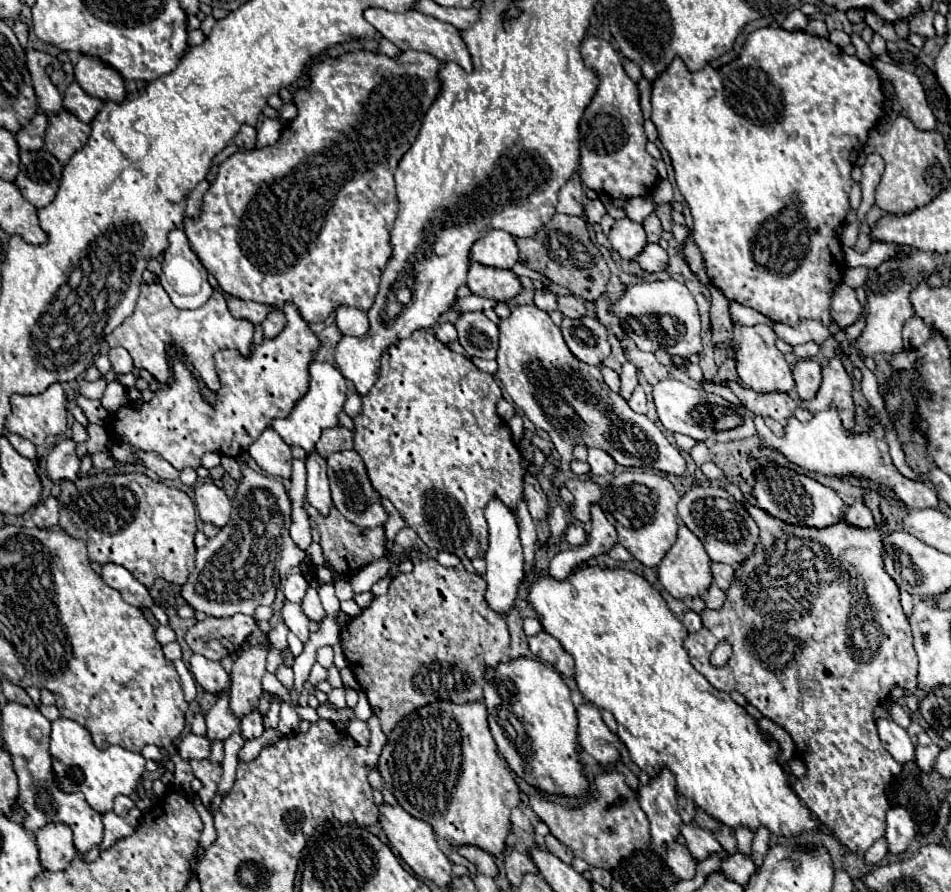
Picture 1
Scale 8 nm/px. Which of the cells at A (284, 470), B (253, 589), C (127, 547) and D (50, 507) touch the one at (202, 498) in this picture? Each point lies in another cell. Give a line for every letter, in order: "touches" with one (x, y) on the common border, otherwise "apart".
A: apart
B: touches (229, 515)
C: touches (195, 508)
D: apart

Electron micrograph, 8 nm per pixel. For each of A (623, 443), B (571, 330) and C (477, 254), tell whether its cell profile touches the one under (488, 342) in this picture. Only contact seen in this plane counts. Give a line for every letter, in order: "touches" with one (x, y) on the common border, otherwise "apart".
A: touches (498, 341)
B: apart
C: apart

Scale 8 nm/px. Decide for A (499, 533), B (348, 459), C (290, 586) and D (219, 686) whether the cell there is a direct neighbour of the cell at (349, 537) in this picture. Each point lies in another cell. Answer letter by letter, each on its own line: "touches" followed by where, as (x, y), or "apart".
A: apart
B: touches (352, 522)
C: apart
D: apart

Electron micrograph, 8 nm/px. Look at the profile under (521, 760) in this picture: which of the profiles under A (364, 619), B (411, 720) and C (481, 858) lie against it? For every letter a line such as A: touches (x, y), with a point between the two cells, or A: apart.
A: touches (484, 676)
B: touches (494, 740)
C: apart

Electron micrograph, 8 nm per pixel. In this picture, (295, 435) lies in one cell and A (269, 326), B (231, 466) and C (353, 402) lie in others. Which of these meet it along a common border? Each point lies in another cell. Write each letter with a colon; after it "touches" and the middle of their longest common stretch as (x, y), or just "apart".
A: apart
B: apart
C: touches (346, 398)

